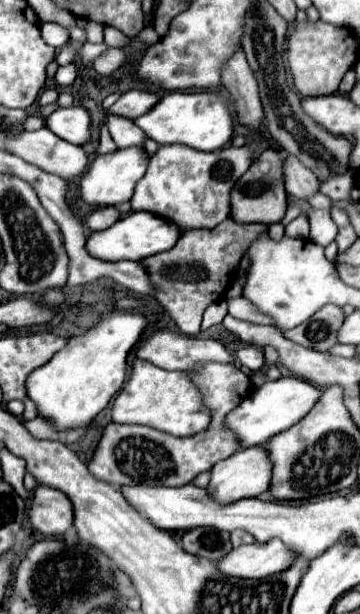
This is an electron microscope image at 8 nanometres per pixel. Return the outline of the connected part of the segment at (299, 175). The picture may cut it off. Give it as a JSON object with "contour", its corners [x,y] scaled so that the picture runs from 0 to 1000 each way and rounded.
{"contour":[[[797,254],[792,264],[792,303],[797,313],[825,326],[858,326],[886,313],[886,293],[853,277],[819,254]]]}

